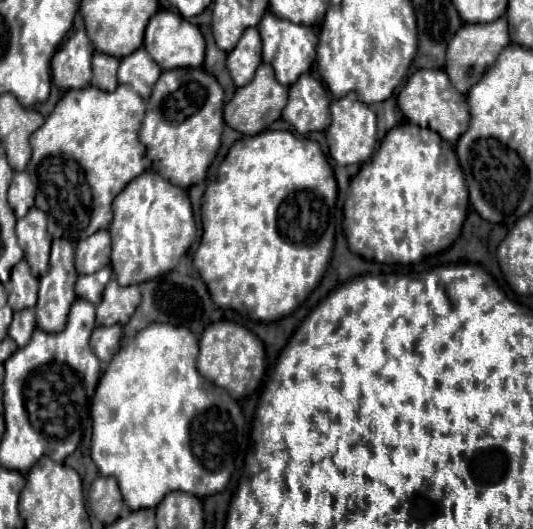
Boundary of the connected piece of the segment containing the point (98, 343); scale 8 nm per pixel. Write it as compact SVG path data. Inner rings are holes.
M115 324L115 326L97 326L93 330L91 348L103 364L109 364L113 354L119 350L121 336L123 336L123 330L121 330L119 324Z

